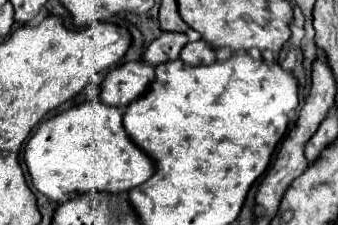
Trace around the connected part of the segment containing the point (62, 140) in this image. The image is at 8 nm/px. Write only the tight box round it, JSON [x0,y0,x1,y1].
[25,100,155,202]

